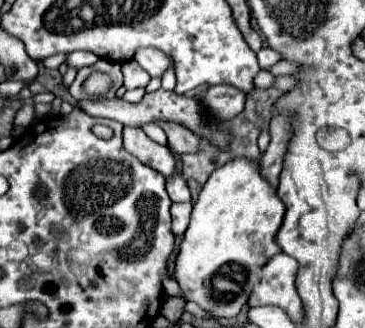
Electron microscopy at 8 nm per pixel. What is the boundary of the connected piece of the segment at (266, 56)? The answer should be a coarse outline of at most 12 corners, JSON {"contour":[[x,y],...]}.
{"contour":[[269,47],[257,53],[259,67],[269,71],[275,63],[283,61],[281,53]]}

